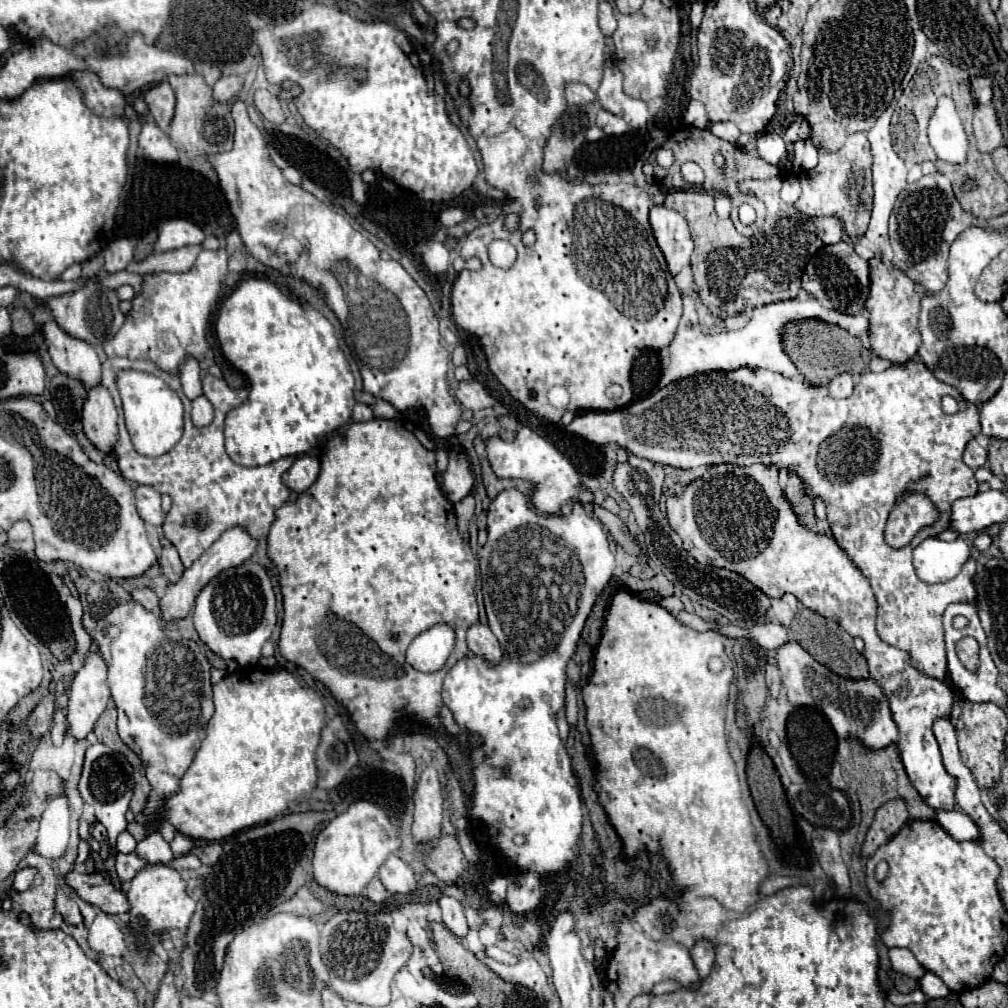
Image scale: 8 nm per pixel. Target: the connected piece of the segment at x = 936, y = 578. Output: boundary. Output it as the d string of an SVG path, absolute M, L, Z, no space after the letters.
M926 538L914 548L916 570L924 572L924 580L930 580L932 584L954 578L968 558L970 548L962 538L956 538L954 542Z

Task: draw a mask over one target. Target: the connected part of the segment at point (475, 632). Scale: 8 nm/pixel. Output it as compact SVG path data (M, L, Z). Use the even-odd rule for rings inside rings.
M474 624L470 626L468 634L466 634L466 640L468 640L468 648L474 656L480 656L484 658L486 662L490 664L498 664L502 658L504 658L504 652L496 640L496 636L492 634L492 630L484 624Z

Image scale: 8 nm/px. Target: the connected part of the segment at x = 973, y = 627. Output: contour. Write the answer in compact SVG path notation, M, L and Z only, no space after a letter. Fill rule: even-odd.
M954 602L952 606L948 606L946 612L944 612L944 632L946 632L946 650L948 650L948 684L950 684L950 686L962 696L962 700L966 700L966 702L980 702L980 700L992 700L992 702L994 702L994 698L1000 698L1000 708L1006 710L1006 694L1004 694L1004 690L1000 690L998 684L996 684L996 680L998 680L1000 674L998 674L998 668L994 668L994 662L992 662L992 658L990 658L988 640L986 640L986 634L984 634L984 630L982 630L982 626L980 626L980 620L978 620L978 614L976 614L974 604L968 604L968 602ZM958 614L966 616L968 622L970 622L970 624L968 624L966 628L962 628L962 630L958 630L958 628L952 626L952 618L958 616ZM966 636L976 638L978 644L980 644L980 666L978 666L978 672L968 672L968 670L962 666L962 662L958 660L958 656L956 656L956 642L958 642L960 638L966 638Z

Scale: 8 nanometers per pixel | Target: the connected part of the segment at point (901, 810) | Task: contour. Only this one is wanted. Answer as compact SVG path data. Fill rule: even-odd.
M904 800L886 802L876 812L874 822L872 822L872 826L866 832L866 838L864 838L862 850L860 850L862 860L868 860L876 852L876 848L886 844L892 836L896 836L898 830L906 824L906 820L908 820L908 812L906 812Z

